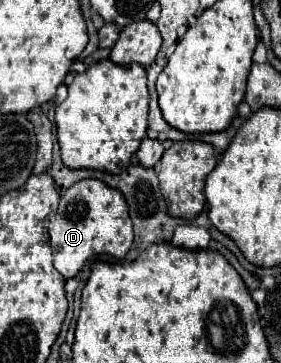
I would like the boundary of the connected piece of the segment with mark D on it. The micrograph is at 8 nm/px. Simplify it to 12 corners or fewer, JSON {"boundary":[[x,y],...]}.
{"boundary":[[83,180],[49,222],[55,268],[123,258],[133,224],[121,192]]}

